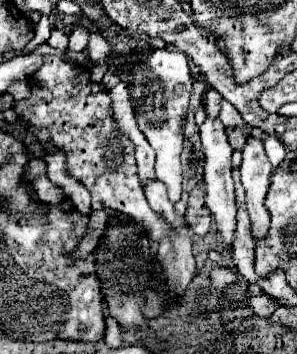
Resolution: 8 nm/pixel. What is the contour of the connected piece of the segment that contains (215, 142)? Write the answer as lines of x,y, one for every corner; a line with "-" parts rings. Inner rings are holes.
210,88
204,94
204,106
206,106
206,114
208,118
204,120
204,124
200,126
200,140
202,140
202,150
204,150
204,182
206,182
206,206
214,216
216,222
216,236
222,240
222,244
230,246
236,238
236,204
234,204
234,180
232,180
232,146
228,144
224,126
218,118
218,110
220,110
220,94

